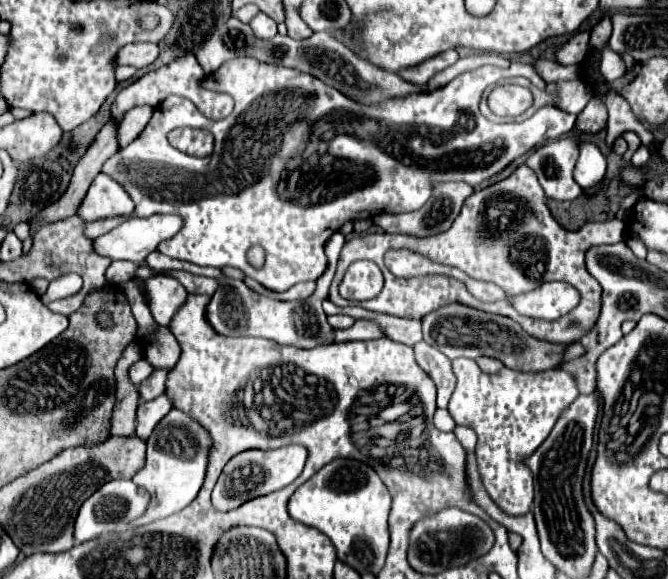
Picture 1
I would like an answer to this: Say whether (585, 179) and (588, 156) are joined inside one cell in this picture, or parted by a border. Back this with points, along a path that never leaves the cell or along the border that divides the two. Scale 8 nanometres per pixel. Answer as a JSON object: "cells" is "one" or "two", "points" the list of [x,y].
{"cells":"one","points":[[589,168]]}

